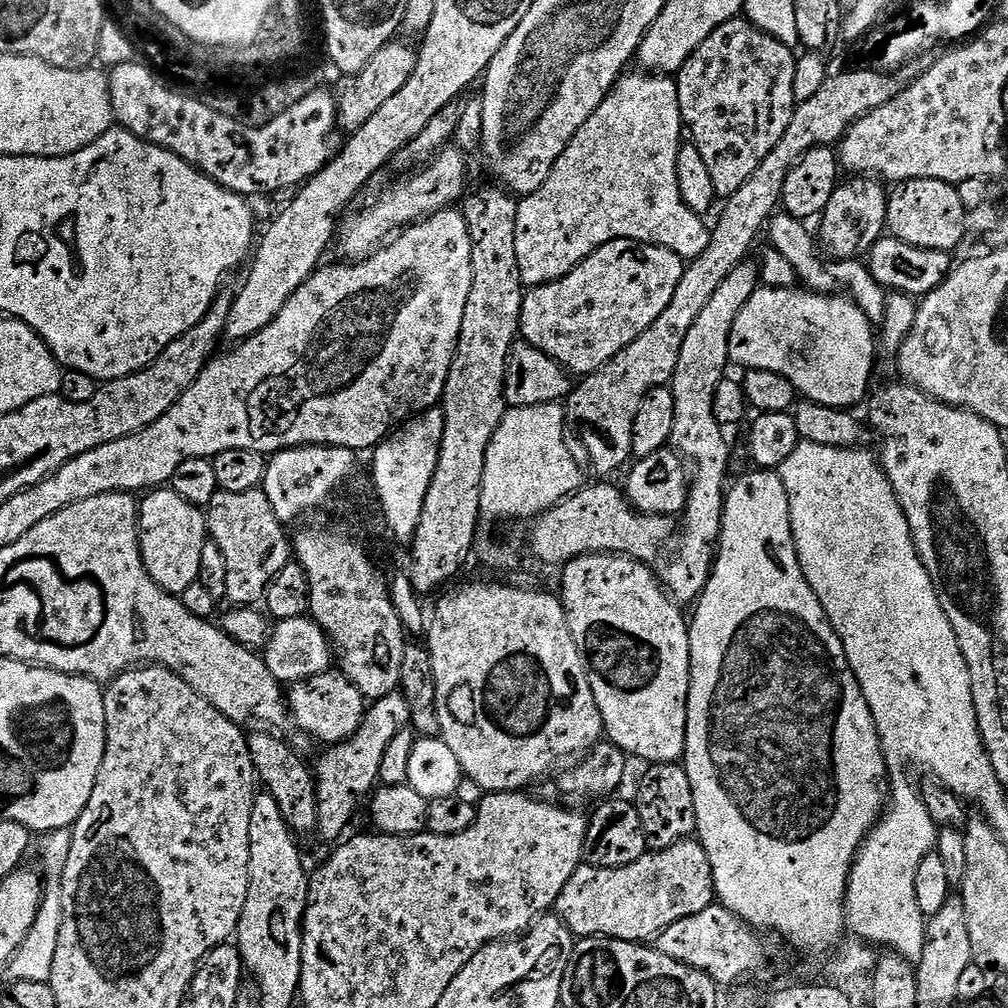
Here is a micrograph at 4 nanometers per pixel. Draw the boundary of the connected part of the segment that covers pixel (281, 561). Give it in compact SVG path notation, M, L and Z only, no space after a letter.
M263 487L222 492L217 490L206 505L206 523L211 543L222 550L226 558L226 597L236 606L256 606L261 603L270 582L293 559L294 548L280 523L270 498Z

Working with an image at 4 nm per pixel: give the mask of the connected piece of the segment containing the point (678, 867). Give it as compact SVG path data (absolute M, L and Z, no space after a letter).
M689 838L675 841L669 848L656 848L644 853L638 862L621 868L595 868L593 864L581 863L574 870L570 882L562 890L554 908L573 937L607 938L652 942L666 926L690 918L690 914L702 914L716 900L716 887L712 885L712 867L706 850L699 839Z

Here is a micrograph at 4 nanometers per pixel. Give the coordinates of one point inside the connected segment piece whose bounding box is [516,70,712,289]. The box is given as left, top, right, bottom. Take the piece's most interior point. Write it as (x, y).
(617, 179)

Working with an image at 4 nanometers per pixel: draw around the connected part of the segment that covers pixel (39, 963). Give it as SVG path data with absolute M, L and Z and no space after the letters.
M67 828L43 833L40 844L40 860L44 863L43 875L46 877L44 897L38 910L38 918L34 918L34 926L30 926L30 934L26 934L26 942L14 954L8 967L7 979L9 981L48 983L52 967L54 966L54 953L58 950L58 934L62 930L62 886L60 880L64 876L66 858L70 858L72 833Z

